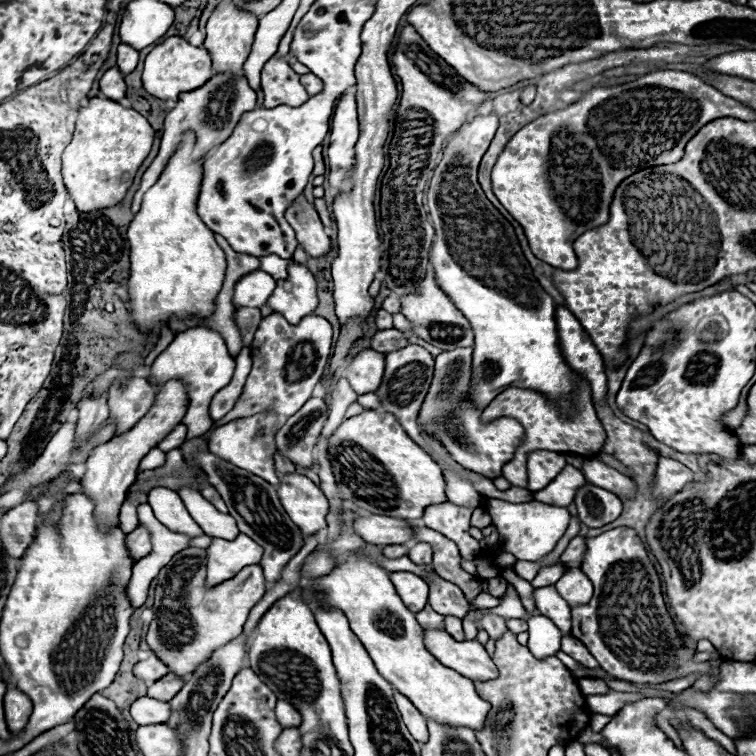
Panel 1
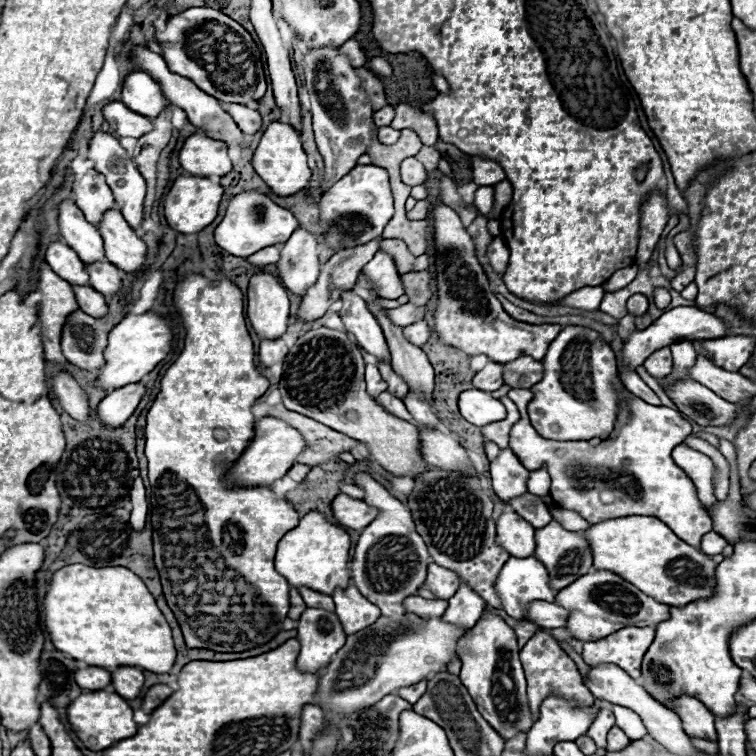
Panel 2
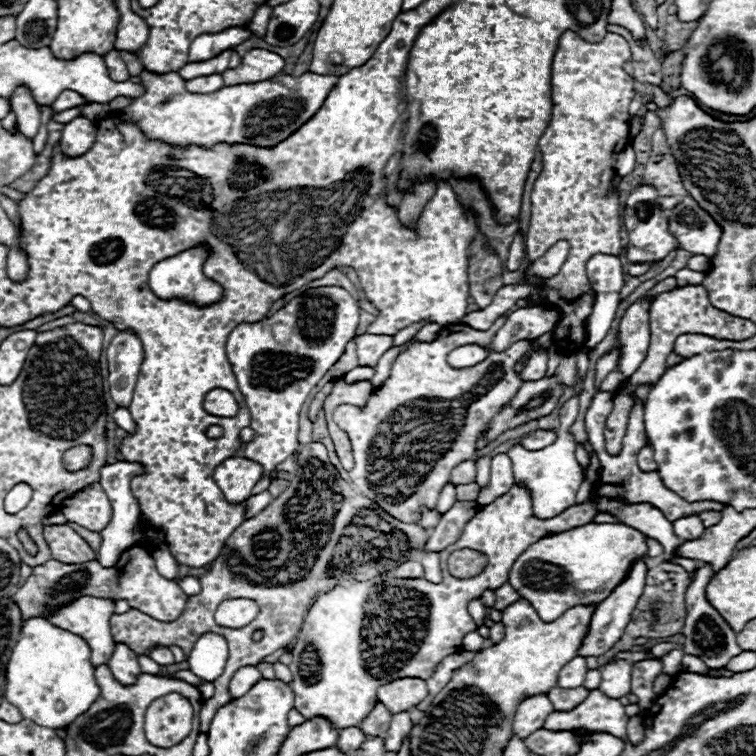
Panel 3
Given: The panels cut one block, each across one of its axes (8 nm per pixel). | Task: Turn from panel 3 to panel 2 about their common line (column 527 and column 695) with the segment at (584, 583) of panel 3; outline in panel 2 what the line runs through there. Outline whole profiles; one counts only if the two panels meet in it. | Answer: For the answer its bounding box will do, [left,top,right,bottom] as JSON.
[582,516,716,606]

